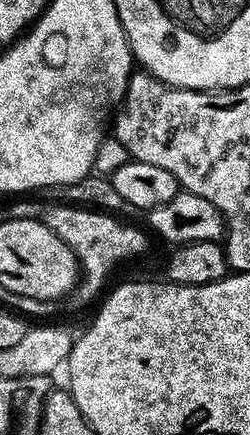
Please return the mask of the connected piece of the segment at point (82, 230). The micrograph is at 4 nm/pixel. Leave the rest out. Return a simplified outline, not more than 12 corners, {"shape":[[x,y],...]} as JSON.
{"shape":[[87,206],[41,219],[79,260],[65,305],[83,312],[118,264],[146,250],[142,227]]}

